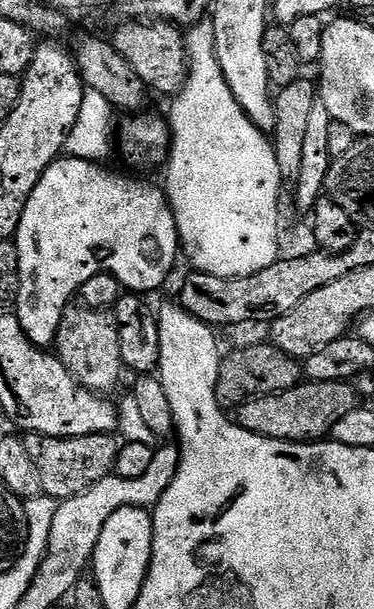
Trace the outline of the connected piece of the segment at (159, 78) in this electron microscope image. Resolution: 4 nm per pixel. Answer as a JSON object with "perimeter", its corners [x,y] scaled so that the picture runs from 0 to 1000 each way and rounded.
{"perimeter":[[[406,31],[396,34],[342,34],[334,41],[313,44],[310,56],[297,56],[294,66],[302,77],[326,90],[326,97],[337,97],[337,103],[348,103],[348,110],[358,110],[358,117],[369,117],[369,126],[385,133],[409,154],[468,156],[492,144],[492,138],[503,133],[503,76],[495,56],[479,54],[471,49],[479,46],[447,33]]]}

